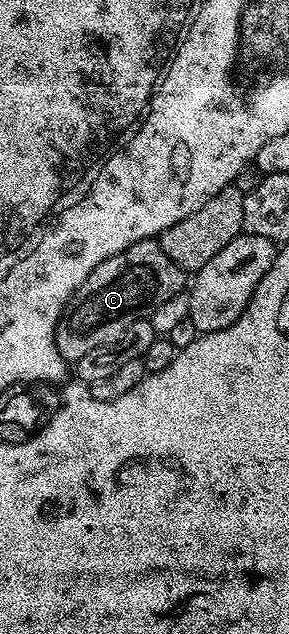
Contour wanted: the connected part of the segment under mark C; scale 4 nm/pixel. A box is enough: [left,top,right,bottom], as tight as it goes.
[55,238,185,364]

